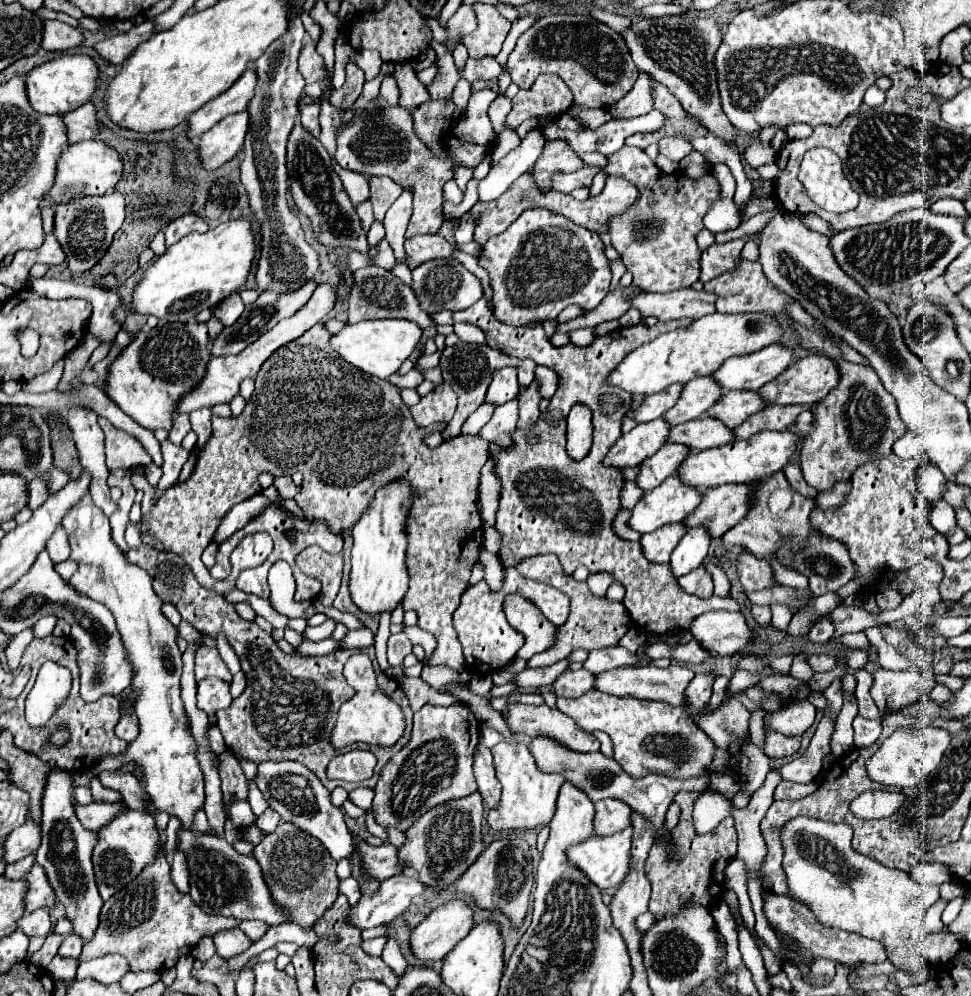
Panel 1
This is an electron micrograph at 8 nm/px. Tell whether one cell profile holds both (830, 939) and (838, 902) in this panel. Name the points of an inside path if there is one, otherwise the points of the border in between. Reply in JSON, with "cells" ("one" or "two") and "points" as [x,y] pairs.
{"cells":"two","points":[[799,899],[809,906],[810,911],[813,911],[814,917],[822,925],[829,926],[830,929],[839,929],[863,935],[865,938],[871,939]]}

